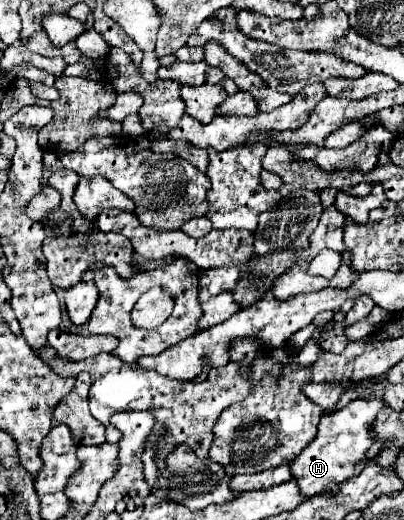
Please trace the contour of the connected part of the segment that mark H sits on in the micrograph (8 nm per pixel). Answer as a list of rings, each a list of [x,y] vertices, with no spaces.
[[[379,397],[353,399],[347,407],[321,417],[317,437],[291,463],[291,471],[295,471],[293,477],[299,481],[299,489],[305,497],[313,497],[323,491],[337,491],[339,483],[359,473],[365,461],[365,453],[373,445],[373,423],[377,413],[385,407],[387,403]]]

